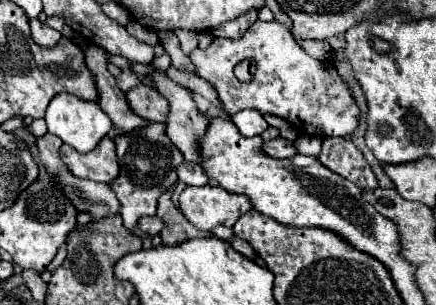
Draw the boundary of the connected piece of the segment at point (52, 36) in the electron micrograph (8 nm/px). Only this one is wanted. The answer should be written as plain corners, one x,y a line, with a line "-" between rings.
31,20
31,34
33,34
33,40
39,44
39,46
55,46
59,40
61,40
61,34
53,28
49,28
47,24
39,22
39,20

